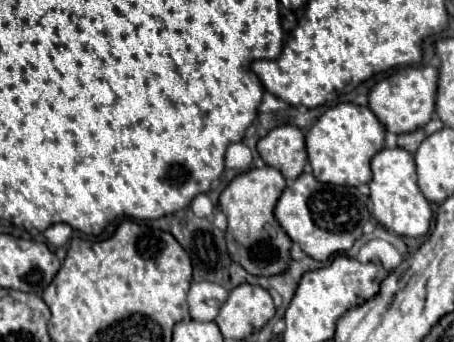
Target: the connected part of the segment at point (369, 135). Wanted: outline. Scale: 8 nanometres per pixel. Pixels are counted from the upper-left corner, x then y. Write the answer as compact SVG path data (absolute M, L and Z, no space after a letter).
M341 102L329 108L305 134L313 176L325 184L361 186L371 182L371 158L385 144L385 126L367 106Z

